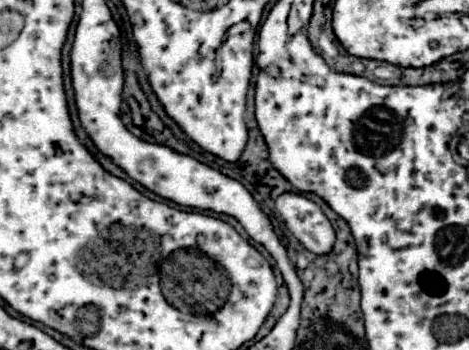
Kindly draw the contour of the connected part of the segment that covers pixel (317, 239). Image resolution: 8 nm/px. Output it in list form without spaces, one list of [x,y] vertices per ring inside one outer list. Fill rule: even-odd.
[[[283,193],[275,201],[275,210],[303,247],[309,247],[315,255],[331,253],[335,231],[325,213],[311,199],[297,193]]]

